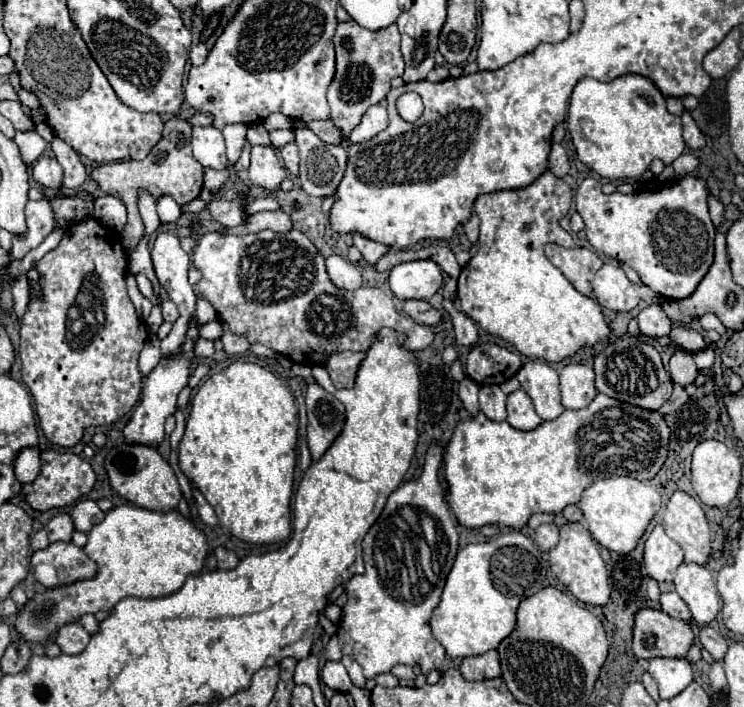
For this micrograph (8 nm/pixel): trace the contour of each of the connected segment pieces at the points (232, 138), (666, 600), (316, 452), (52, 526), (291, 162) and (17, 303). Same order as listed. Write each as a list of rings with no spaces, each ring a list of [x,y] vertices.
[[[232,123],[232,125],[226,125],[222,129],[222,135],[226,139],[226,155],[228,155],[228,161],[230,163],[236,163],[240,153],[242,153],[242,147],[246,143],[246,125],[244,123]]]
[[[670,591],[670,593],[662,593],[660,595],[660,605],[662,605],[662,611],[672,615],[672,617],[682,617],[682,609],[688,611],[688,607],[684,605],[682,597],[676,593],[676,591]]]
[[[294,363],[292,371],[308,381],[306,391],[306,409],[308,409],[308,429],[306,439],[310,447],[312,461],[318,461],[326,449],[332,445],[332,441],[340,435],[344,427],[344,405],[328,393],[324,387],[320,387],[314,377],[312,369],[308,365]]]
[[[62,513],[56,515],[54,519],[50,519],[50,523],[44,527],[44,531],[48,533],[48,539],[54,541],[72,541],[72,533],[74,533],[74,523],[70,519],[70,515]]]
[[[288,143],[280,149],[280,155],[284,159],[284,165],[286,169],[292,173],[292,175],[298,175],[298,149],[296,149],[296,143]]]
[[[26,273],[16,279],[16,283],[12,287],[12,295],[14,295],[14,313],[16,313],[18,319],[22,319],[26,305],[30,301],[30,283],[28,283]]]

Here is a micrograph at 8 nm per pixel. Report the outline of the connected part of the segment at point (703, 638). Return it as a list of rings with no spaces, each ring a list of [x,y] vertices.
[[[702,627],[700,629],[700,643],[706,651],[710,651],[710,655],[714,657],[714,661],[722,661],[724,655],[726,655],[726,649],[728,649],[728,643],[726,639],[716,633],[712,627]]]

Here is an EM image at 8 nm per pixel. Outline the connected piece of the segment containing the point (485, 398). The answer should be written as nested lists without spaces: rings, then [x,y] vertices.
[[[484,385],[480,389],[480,411],[492,421],[506,419],[506,395],[498,385]]]

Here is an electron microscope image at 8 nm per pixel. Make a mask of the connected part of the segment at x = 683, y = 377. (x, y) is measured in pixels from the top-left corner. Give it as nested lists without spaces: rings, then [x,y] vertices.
[[[684,349],[674,351],[674,355],[670,359],[670,375],[672,375],[672,381],[682,387],[694,383],[696,375],[698,375],[698,367],[692,361],[692,355],[688,351],[684,351]]]

